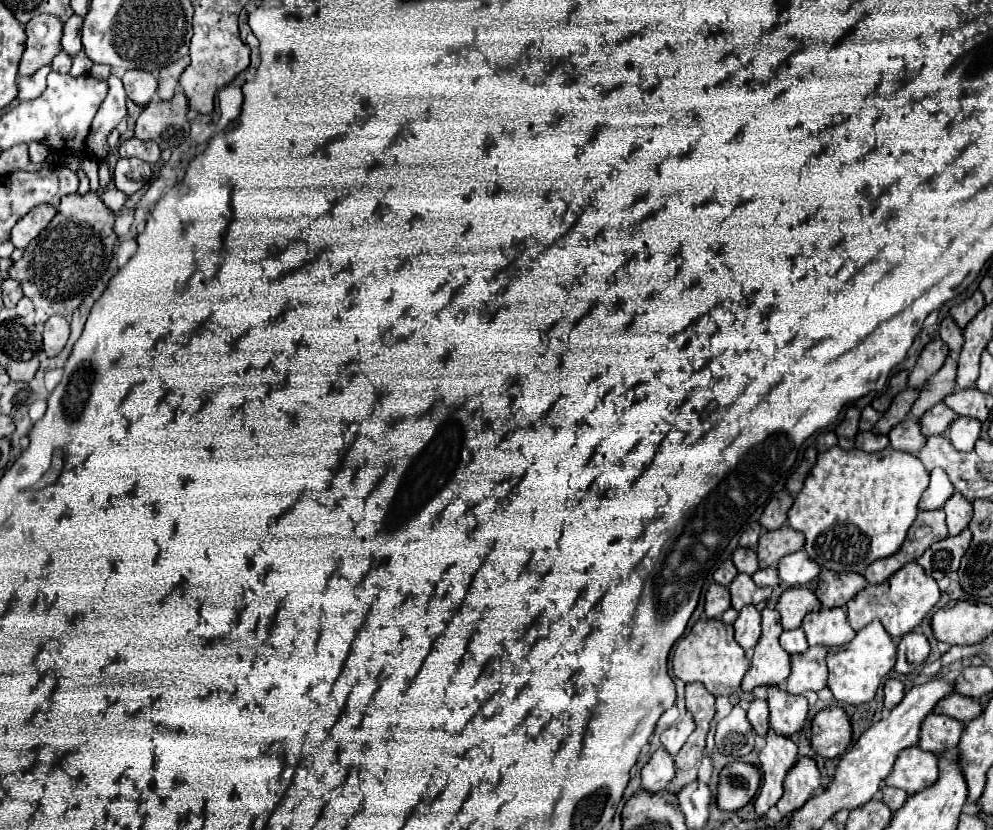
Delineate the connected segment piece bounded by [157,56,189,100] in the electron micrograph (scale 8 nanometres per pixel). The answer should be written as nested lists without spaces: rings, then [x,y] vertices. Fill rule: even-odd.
[[[183,56],[181,60],[169,64],[167,68],[163,68],[159,72],[159,88],[157,94],[161,100],[171,100],[173,94],[179,88],[179,76],[183,74],[183,70],[189,66],[189,56]]]

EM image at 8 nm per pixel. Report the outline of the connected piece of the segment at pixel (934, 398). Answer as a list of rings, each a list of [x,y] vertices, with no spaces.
[[[947,356],[945,364],[937,374],[933,374],[921,388],[919,398],[915,400],[911,412],[919,418],[925,410],[933,408],[937,402],[941,402],[947,394],[955,392],[955,376],[957,376],[957,360],[953,356]]]

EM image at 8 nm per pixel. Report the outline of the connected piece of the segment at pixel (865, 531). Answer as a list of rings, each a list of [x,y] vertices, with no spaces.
[[[839,446],[817,456],[801,492],[787,514],[791,528],[805,536],[805,552],[833,572],[859,572],[903,544],[917,516],[917,502],[929,484],[925,466],[907,452],[885,448],[881,452],[845,452]]]

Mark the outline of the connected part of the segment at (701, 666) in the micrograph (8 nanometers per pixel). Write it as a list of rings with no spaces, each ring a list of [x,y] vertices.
[[[697,620],[691,632],[677,644],[673,654],[673,674],[685,684],[701,682],[713,696],[729,696],[741,684],[741,678],[749,670],[749,660],[743,648],[733,638],[733,626],[721,620]]]

